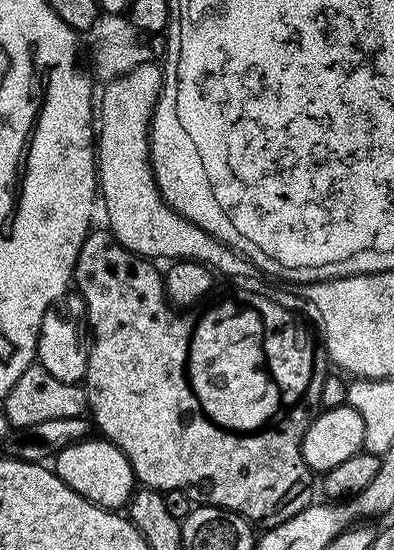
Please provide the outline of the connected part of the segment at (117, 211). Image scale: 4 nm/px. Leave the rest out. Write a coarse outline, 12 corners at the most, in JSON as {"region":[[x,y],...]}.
{"region":[[162,69],[107,90],[97,135],[106,225],[150,260],[188,257],[192,225],[151,167]]}

